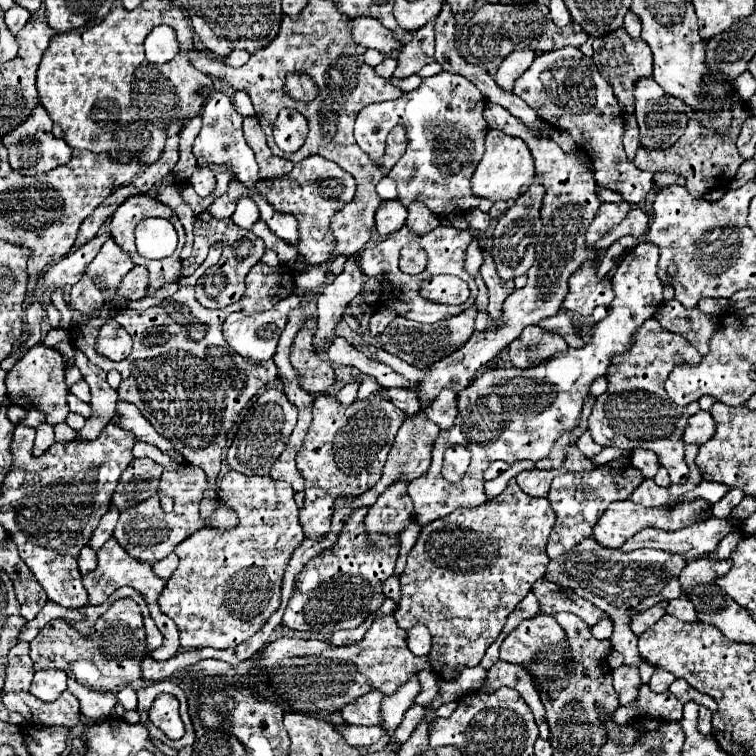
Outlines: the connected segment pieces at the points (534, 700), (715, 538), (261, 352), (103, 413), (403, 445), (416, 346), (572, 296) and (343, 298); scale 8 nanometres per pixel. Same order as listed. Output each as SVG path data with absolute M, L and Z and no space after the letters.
M499 659L489 669L485 689L491 695L501 687L513 687L523 695L523 699L527 701L527 705L531 707L531 711L535 715L535 723L539 727L539 737L549 739L549 725L547 725L547 719L545 719L545 707L539 699L539 693L533 685L533 679L527 673L527 669L523 665L513 665L513 663L507 663L507 661Z
M711 517L703 523L693 523L677 533L661 533L661 529L643 529L637 537L631 537L621 551L635 551L641 547L661 549L669 553L681 555L685 561L693 561L697 557L709 555L717 549L719 541L733 533L731 521Z
M297 287L293 289L293 293L285 299L281 299L271 311L265 311L265 313L259 313L257 317L227 317L225 323L223 323L223 335L225 335L225 341L227 345L239 353L241 357L249 357L253 361L265 361L265 359L271 359L273 353L275 353L275 347L277 347L277 341L279 341L279 335L281 331L285 329L285 323L287 323L287 313L291 309L295 309L299 303L301 303L301 297L303 297L303 289Z
M75 351L75 365L83 373L83 379L91 387L91 417L87 419L85 427L77 431L75 441L93 441L101 435L101 431L111 423L115 415L115 405L117 405L117 391L113 391L107 385L107 373L103 369L97 369L95 365L89 363L85 353Z
M409 417L404 420L399 428L397 435L395 435L395 443L389 451L389 457L387 457L387 463L385 463L385 469L383 469L383 477L381 481L373 487L377 491L377 497L387 489L387 485L393 485L397 481L407 481L411 483L413 479L425 475L429 471L429 465L431 465L431 445L433 445L433 439L437 437L441 429L431 423L426 417Z
M473 305L467 311L463 311L461 315L451 317L447 321L433 323L433 325L415 323L415 321L409 321L405 317L395 317L395 321L385 327L385 331L381 333L379 341L381 341L385 351L397 355L399 359L403 359L405 363L409 363L409 365L413 365L417 369L425 369L431 363L435 363L437 359L443 359L449 353L453 353L455 349L459 349L471 337L475 315L477 315L477 307Z
M585 261L573 277L569 277L569 293L563 301L563 307L569 311L575 311L583 317L591 315L597 305L611 305L615 299L611 277L597 277L599 261Z
M347 259L345 271L335 277L331 285L325 285L317 299L317 331L313 335L315 351L327 349L331 335L341 321L345 307L363 291L363 273L355 259Z

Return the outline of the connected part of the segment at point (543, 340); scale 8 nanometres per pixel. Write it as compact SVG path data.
M529 325L523 333L509 345L511 363L519 369L527 369L529 365L539 365L539 361L547 361L549 357L569 349L563 337L557 333L545 331L537 325Z

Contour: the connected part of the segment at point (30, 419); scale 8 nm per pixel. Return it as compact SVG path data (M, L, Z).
M31 409L29 415L27 415L27 419L21 421L21 425L27 425L27 427L39 427L43 421L45 421L45 413L39 411L39 409Z

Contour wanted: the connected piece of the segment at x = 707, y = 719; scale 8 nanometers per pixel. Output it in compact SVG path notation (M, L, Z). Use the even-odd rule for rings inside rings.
M699 707L699 733L709 735L711 733L711 711L707 707Z

